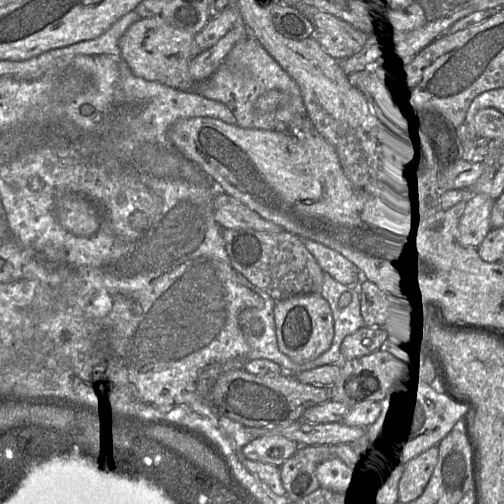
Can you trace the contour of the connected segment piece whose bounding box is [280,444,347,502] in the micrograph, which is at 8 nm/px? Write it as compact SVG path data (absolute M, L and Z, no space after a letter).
M299 445L297 452L280 467L282 484L290 502L318 490L317 466L336 458L341 461L342 473L347 475L342 459L331 455L330 445Z

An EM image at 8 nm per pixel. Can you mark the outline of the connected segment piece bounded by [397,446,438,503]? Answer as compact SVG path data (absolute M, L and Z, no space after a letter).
M438 446L417 455L406 465L397 489L397 501L409 503L424 491L438 459Z

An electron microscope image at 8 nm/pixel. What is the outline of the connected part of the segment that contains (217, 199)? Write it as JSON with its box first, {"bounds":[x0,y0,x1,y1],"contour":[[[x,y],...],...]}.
{"bounds":[214,191,278,233],"contour":[[[217,191],[214,197],[215,220],[226,229],[253,229],[265,233],[278,231],[278,225],[264,220],[235,198]]]}

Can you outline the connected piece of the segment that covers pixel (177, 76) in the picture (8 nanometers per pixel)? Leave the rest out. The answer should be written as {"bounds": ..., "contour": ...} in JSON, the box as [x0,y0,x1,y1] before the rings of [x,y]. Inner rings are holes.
{"bounds":[120,16,199,92],"contour":[[[162,16],[140,18],[120,39],[121,57],[131,72],[139,78],[185,92],[196,92],[199,81],[189,74],[189,64],[194,57],[195,35],[171,26]]]}

